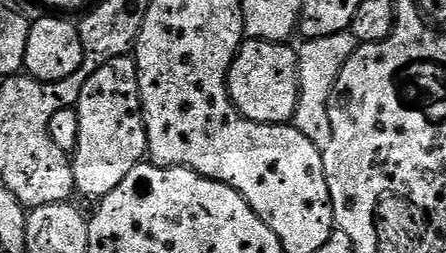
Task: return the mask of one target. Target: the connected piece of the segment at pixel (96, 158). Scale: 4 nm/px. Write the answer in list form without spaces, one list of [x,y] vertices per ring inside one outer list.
[[[131,54],[106,61],[82,85],[82,97],[76,102],[78,145],[71,152],[76,191],[99,201],[109,195],[148,154],[148,138],[138,89],[138,69]]]

